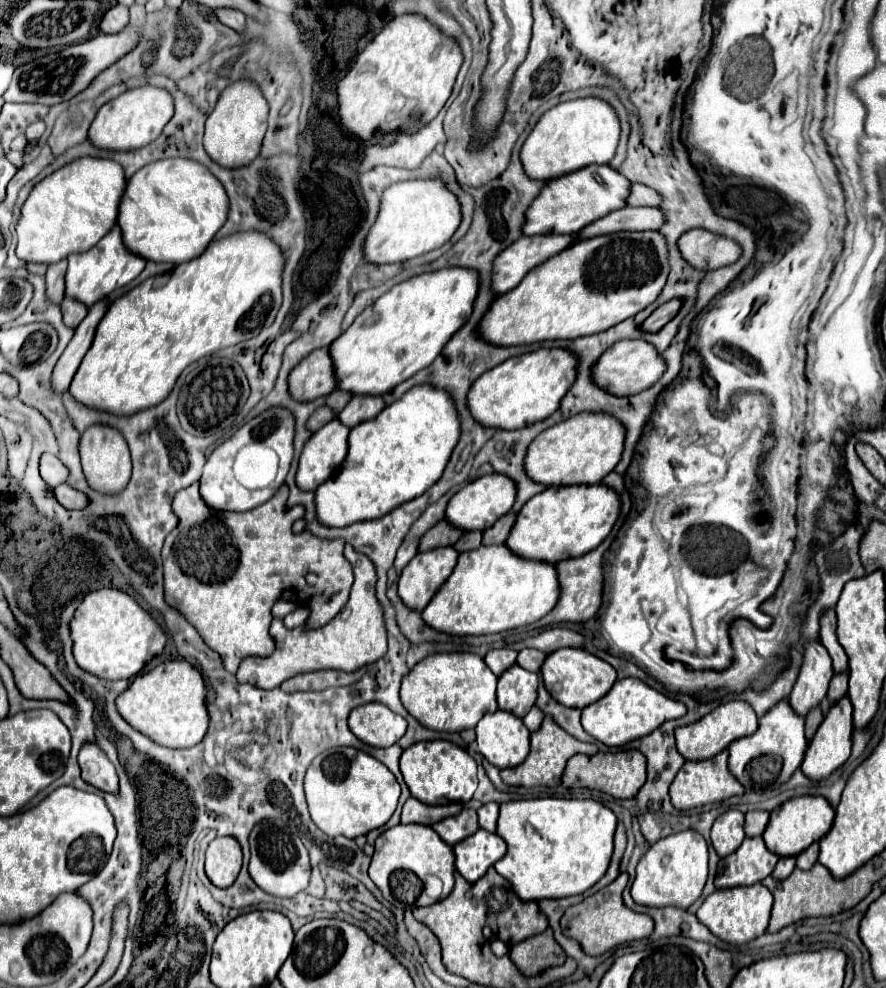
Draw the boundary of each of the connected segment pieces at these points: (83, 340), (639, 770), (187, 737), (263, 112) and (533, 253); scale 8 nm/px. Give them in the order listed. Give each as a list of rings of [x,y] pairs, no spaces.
[[[97,301],[93,307],[89,307],[87,317],[79,323],[79,327],[75,329],[73,339],[69,341],[67,349],[63,351],[63,355],[59,357],[53,375],[51,375],[51,389],[55,389],[55,393],[65,393],[71,385],[71,379],[81,363],[81,359],[85,357],[87,349],[91,347],[93,335],[95,335],[95,327],[101,321],[101,317],[107,311],[107,301]]]
[[[637,749],[617,751],[617,753],[597,753],[597,755],[573,755],[567,761],[563,785],[565,787],[587,787],[613,795],[615,799],[631,799],[643,787],[645,781],[645,757]]]
[[[183,659],[165,661],[155,669],[137,675],[133,683],[115,699],[119,715],[145,737],[169,749],[183,749],[201,743],[209,727],[205,709],[205,681],[201,673]]]
[[[237,81],[229,85],[221,93],[213,113],[207,117],[205,123],[203,147],[207,155],[221,167],[249,165],[261,153],[261,141],[267,129],[267,113],[269,105],[263,99],[261,89],[253,81]]]
[[[533,235],[519,237],[515,245],[509,245],[493,261],[493,289],[495,297],[515,289],[521,279],[547,261],[549,257],[561,253],[571,245],[575,235]]]

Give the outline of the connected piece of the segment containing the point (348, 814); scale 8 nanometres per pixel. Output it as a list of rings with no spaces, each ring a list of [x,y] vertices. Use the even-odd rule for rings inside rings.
[[[337,747],[313,759],[305,773],[305,795],[309,815],[323,833],[355,839],[389,821],[397,807],[401,787],[395,775],[375,757],[353,747]]]

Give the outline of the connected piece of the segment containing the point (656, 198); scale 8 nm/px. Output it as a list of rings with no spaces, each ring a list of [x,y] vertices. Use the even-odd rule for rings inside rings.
[[[631,183],[631,193],[627,197],[627,205],[631,207],[659,207],[661,195],[641,183]]]

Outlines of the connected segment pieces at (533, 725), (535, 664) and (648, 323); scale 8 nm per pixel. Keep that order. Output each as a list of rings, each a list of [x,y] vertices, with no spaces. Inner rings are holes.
[[[533,707],[525,717],[523,717],[523,723],[527,725],[527,729],[529,731],[537,731],[539,727],[541,727],[541,721],[543,721],[543,713],[541,713],[541,709],[539,707]]]
[[[521,649],[517,657],[517,665],[533,673],[539,673],[543,661],[545,661],[545,655],[539,649]]]
[[[673,299],[673,301],[667,301],[667,303],[659,305],[659,307],[641,323],[641,329],[643,329],[643,331],[649,331],[649,333],[659,331],[669,319],[673,319],[673,317],[677,315],[679,307],[681,307],[681,301],[679,301],[679,299]]]

